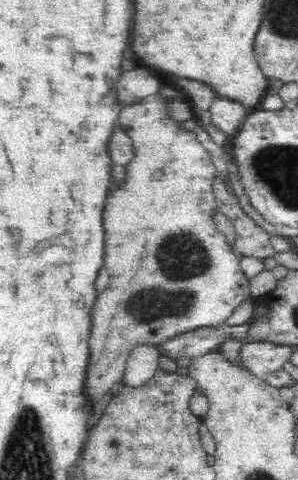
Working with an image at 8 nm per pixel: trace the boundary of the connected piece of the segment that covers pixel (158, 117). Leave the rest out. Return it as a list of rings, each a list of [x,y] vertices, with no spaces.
[[[152,94],[152,96],[147,96],[136,104],[121,105],[117,120],[118,128],[126,132],[133,141],[135,158],[125,167],[126,176],[124,181],[106,198],[106,204],[104,204],[103,223],[106,238],[104,242],[103,266],[110,273],[110,285],[105,292],[98,295],[96,304],[94,304],[90,314],[92,315],[92,326],[90,326],[91,334],[89,338],[90,362],[88,362],[88,370],[86,370],[86,395],[90,395],[94,399],[94,404],[108,394],[115,384],[121,381],[130,349],[136,343],[156,343],[160,346],[179,334],[186,334],[192,332],[192,330],[198,330],[200,327],[222,324],[244,300],[251,298],[249,280],[240,267],[241,256],[236,253],[234,245],[228,243],[226,237],[215,227],[212,221],[214,208],[216,208],[212,186],[215,166],[212,158],[205,150],[205,147],[200,145],[192,131],[182,128],[180,123],[172,122],[167,117],[167,100],[168,98],[164,95]]]

